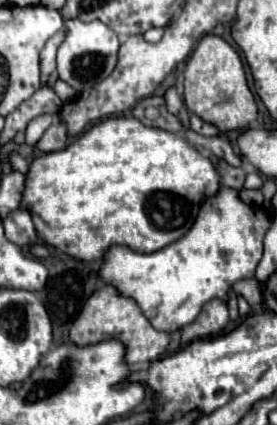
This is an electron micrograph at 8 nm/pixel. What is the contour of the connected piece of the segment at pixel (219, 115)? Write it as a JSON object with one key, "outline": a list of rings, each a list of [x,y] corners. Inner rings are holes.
{"outline":[[[207,34],[189,58],[185,70],[185,104],[189,112],[197,114],[205,122],[219,126],[221,130],[245,128],[257,118],[257,102],[247,86],[243,62],[239,54],[219,36]]]}

